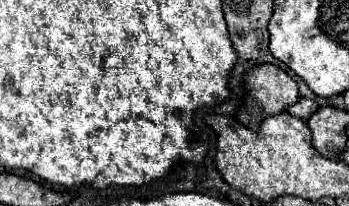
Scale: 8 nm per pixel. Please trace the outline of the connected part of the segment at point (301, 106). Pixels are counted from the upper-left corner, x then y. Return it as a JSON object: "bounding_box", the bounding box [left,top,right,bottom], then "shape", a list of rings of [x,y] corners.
{"bounding_box":[288,97,318,121],"shape":[[[300,97],[298,103],[294,103],[292,107],[288,107],[288,113],[292,113],[292,115],[296,115],[296,117],[300,117],[300,119],[306,121],[312,113],[316,113],[316,109],[318,109],[316,101],[310,101],[310,99]]]}

